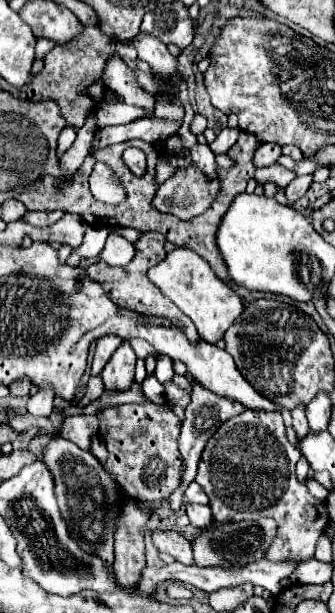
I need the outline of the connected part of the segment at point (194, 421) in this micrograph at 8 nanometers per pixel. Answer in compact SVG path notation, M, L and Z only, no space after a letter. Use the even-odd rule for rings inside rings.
M190 382L190 390L192 390L192 402L190 406L186 408L186 418L184 418L184 424L182 424L182 432L180 432L180 454L184 458L184 478L182 478L182 486L176 490L176 494L172 494L170 502L172 502L172 510L180 510L182 506L182 496L184 496L184 490L188 488L188 484L194 480L196 476L196 468L198 468L198 460L200 460L200 454L208 442L208 438L218 430L220 424L224 424L228 418L232 418L234 414L242 414L246 408L232 400L232 398L226 398L226 396L218 396L214 392L210 392L208 388L200 386L198 382Z

